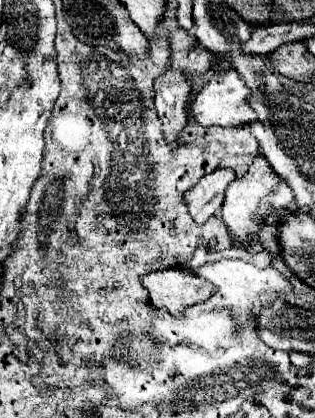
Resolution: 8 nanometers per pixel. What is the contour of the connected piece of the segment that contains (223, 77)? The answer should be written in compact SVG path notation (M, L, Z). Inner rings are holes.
M225 70L219 76L211 78L203 90L195 96L193 102L193 116L197 122L201 122L203 126L235 126L235 124L247 124L251 120L255 120L255 112L251 110L251 106L247 104L247 96L251 94L251 90L245 86L245 82L239 78L237 70Z

